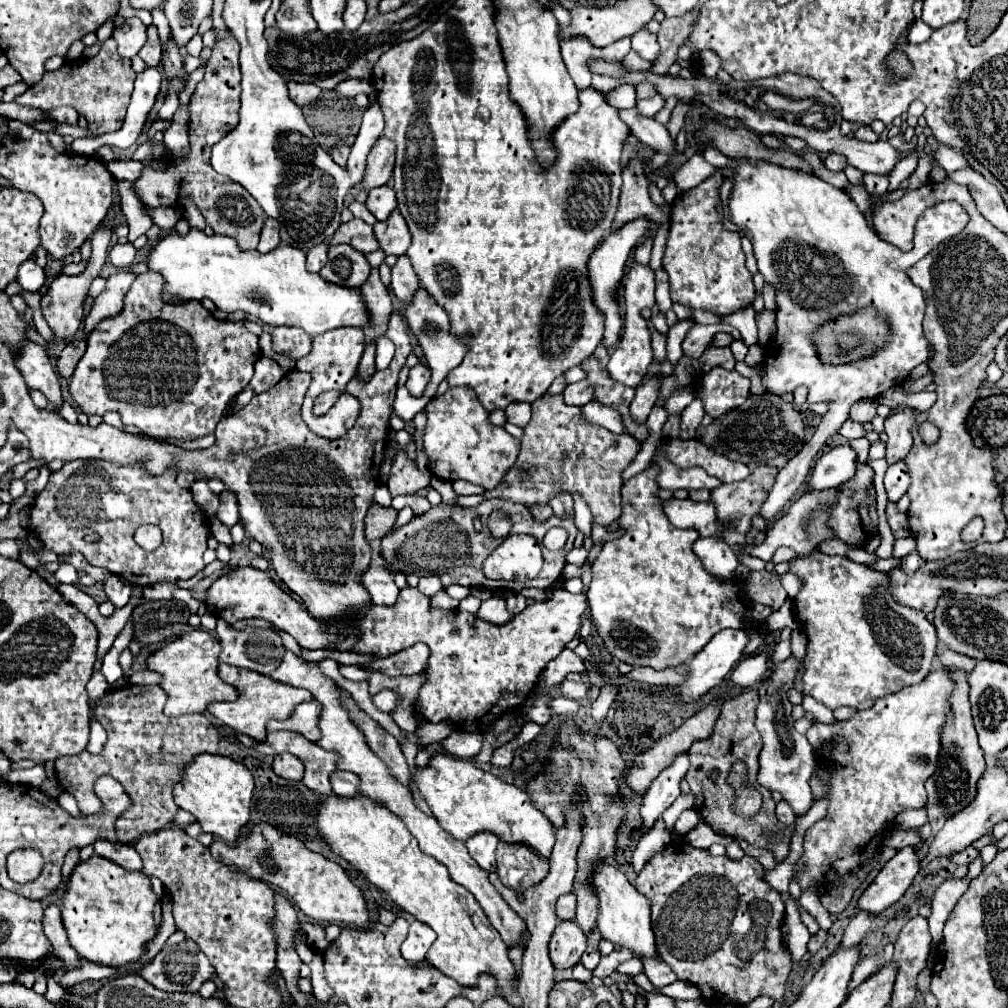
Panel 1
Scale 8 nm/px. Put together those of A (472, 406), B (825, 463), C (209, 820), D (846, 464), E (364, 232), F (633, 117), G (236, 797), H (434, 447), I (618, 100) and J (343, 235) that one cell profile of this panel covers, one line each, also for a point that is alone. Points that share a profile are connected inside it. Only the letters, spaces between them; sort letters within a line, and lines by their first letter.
A H
B D
C G
E J
F
I

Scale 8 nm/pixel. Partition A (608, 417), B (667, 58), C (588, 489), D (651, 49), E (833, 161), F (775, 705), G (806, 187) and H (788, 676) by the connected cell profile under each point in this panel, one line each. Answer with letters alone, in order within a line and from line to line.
A
B
C
D
E
F H
G

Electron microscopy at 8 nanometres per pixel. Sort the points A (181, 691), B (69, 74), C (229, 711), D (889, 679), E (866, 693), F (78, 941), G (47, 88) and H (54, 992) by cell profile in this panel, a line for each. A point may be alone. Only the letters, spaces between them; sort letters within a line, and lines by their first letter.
A
B G
C
D E
F
H

